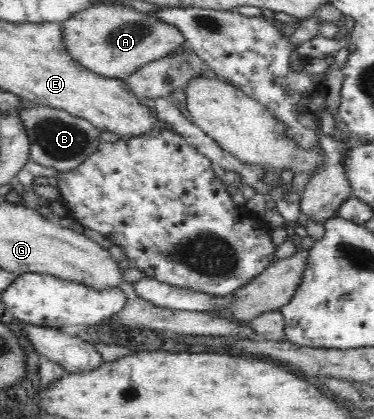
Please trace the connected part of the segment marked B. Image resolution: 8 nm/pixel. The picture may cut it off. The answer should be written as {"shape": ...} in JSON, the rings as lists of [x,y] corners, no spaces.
{"shape":[[[23,105],[17,117],[28,136],[30,159],[46,167],[55,167],[59,172],[77,168],[98,149],[102,142],[100,141],[100,130],[94,127],[92,122],[61,109]]]}

